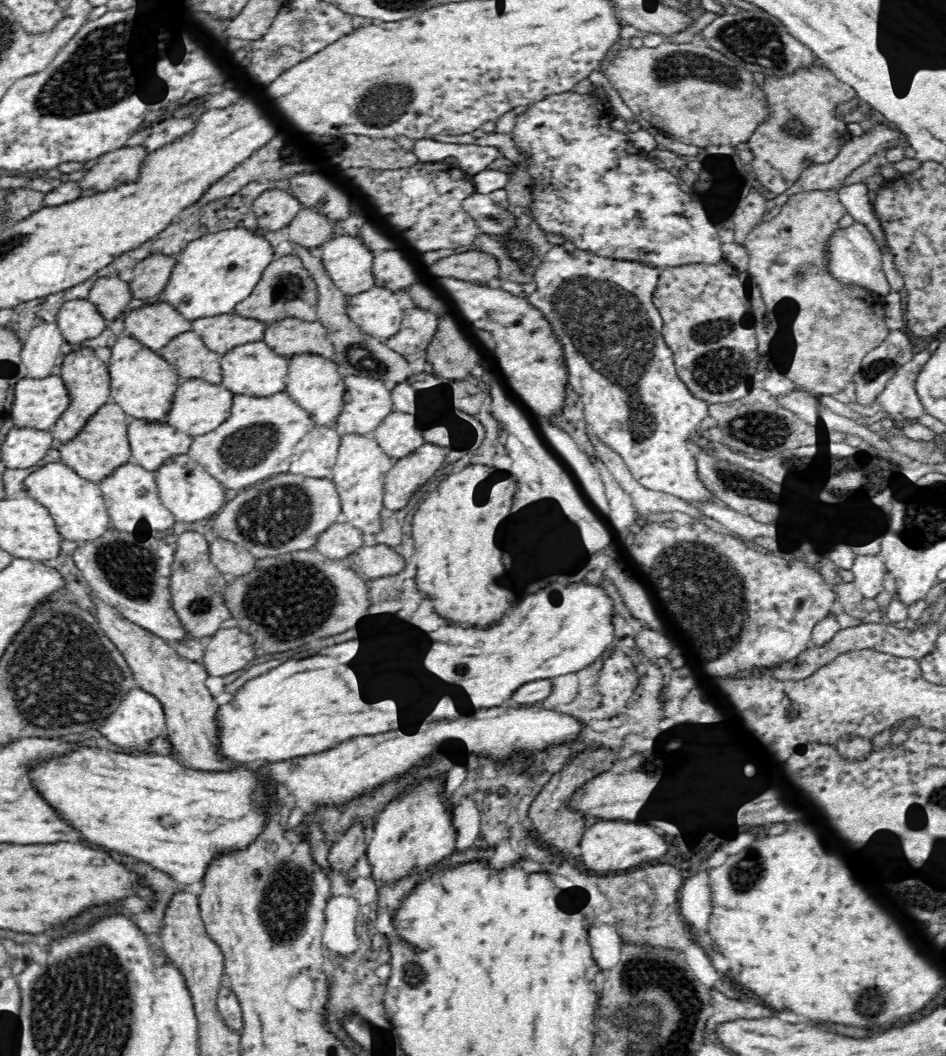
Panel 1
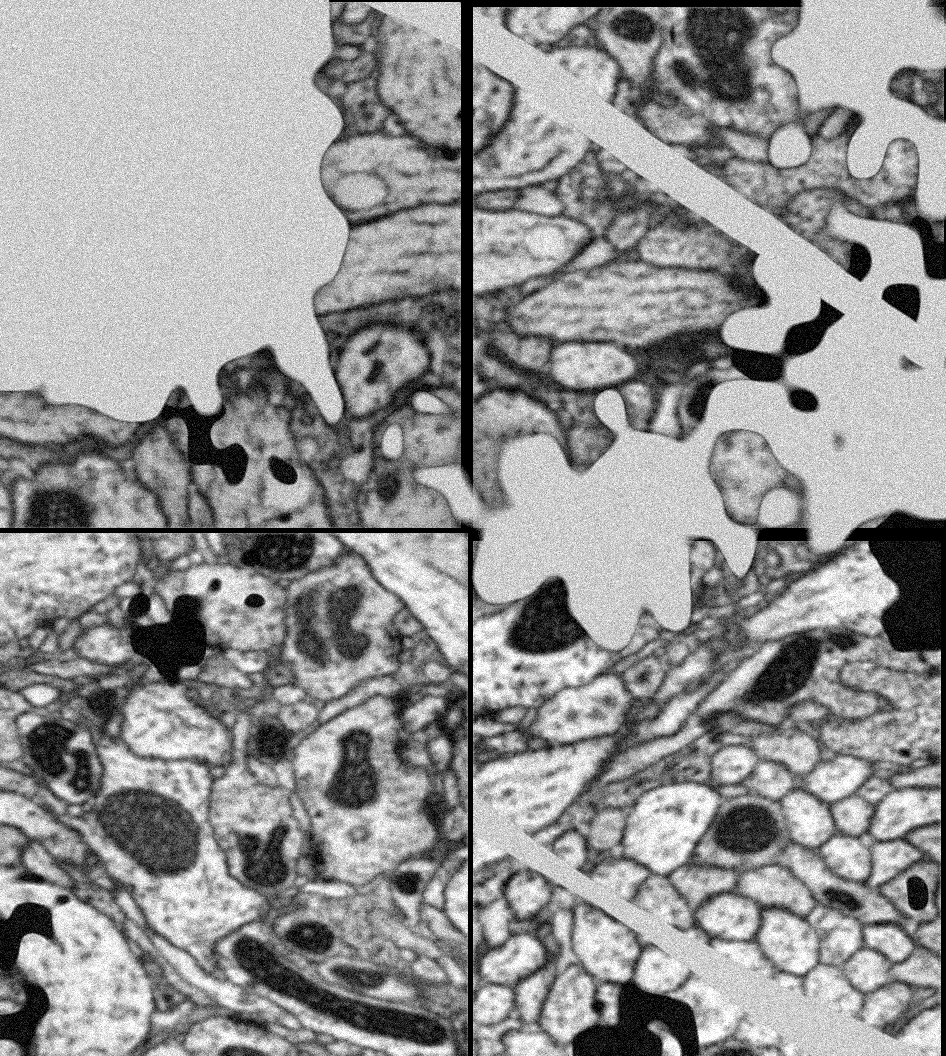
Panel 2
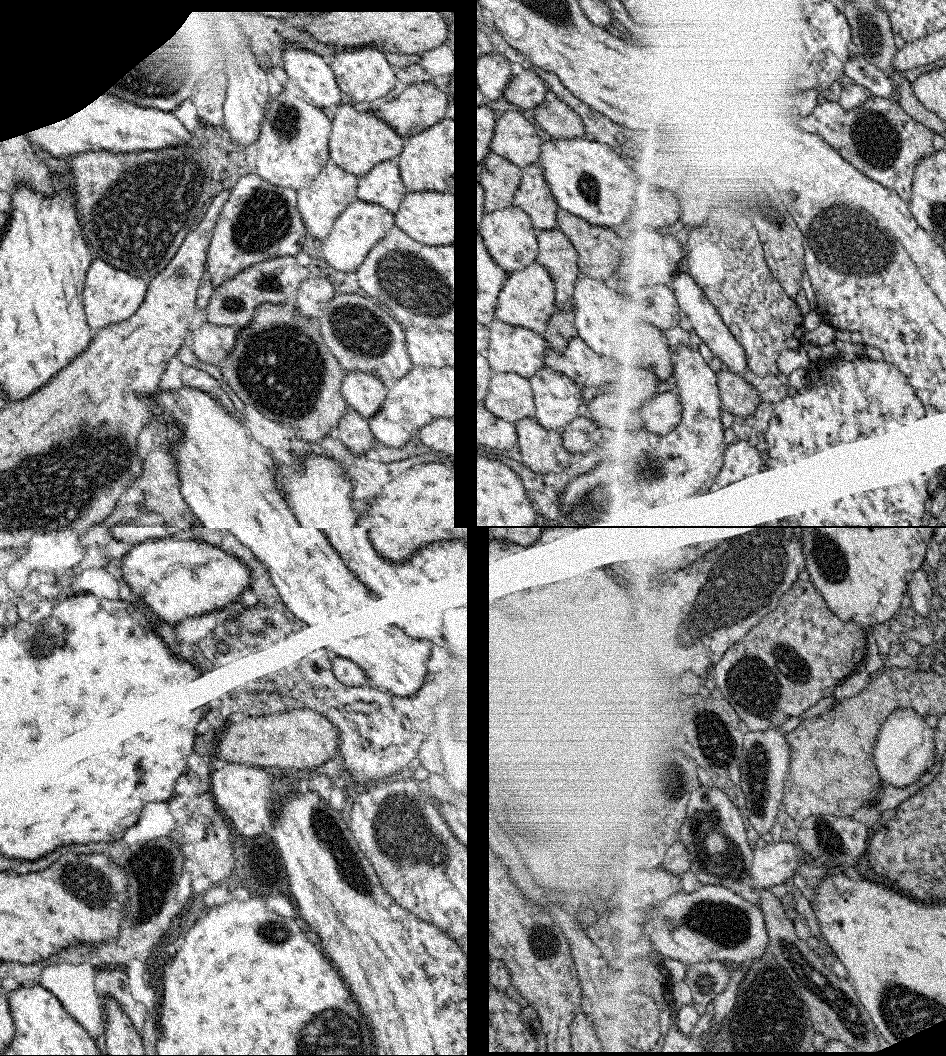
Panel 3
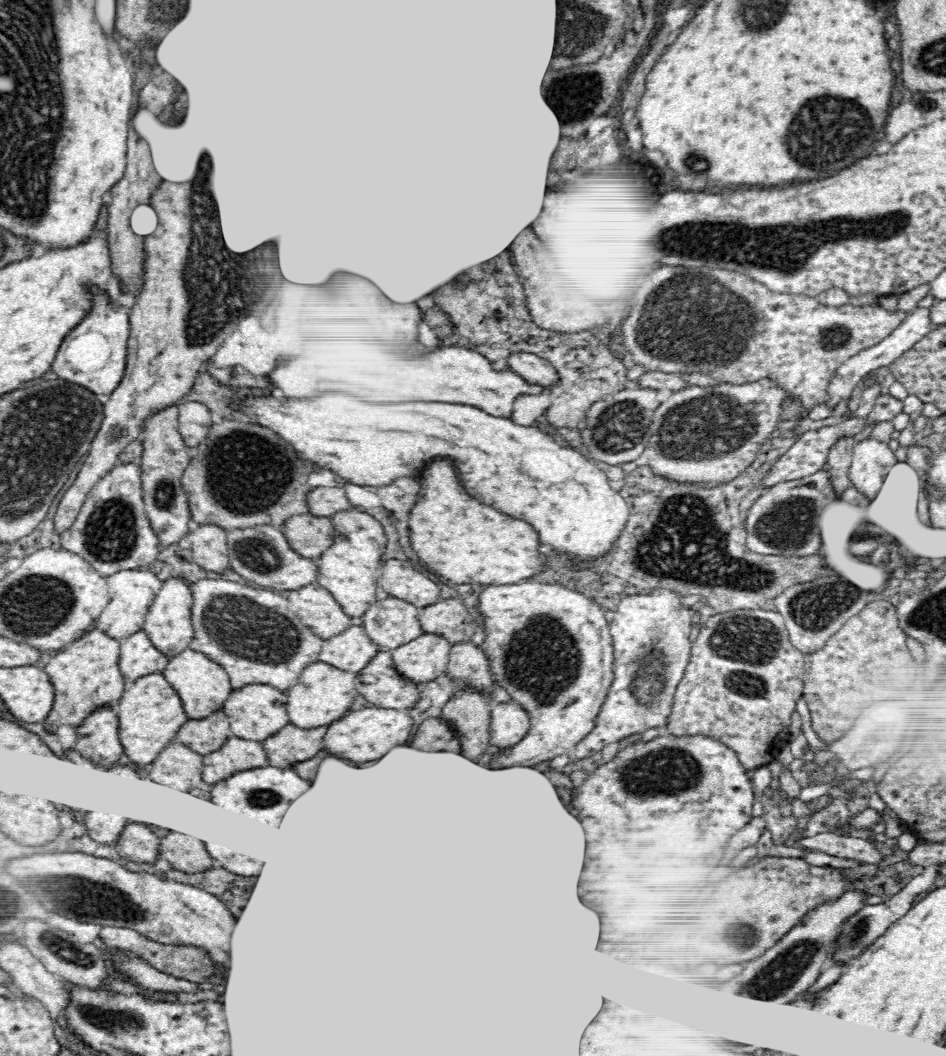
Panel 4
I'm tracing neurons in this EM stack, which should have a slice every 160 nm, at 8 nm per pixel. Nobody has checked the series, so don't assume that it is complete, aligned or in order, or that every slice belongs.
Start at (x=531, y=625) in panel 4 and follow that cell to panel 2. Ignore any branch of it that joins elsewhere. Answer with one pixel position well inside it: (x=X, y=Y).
(x=903, y=809)

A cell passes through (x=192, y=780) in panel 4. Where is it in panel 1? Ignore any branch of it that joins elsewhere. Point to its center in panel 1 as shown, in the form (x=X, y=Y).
(x=156, y=325)

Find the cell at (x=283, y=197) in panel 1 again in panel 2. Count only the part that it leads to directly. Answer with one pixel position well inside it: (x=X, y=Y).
(x=731, y=764)

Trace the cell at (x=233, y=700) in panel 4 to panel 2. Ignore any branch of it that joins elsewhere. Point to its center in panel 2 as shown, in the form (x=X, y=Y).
(x=729, y=915)

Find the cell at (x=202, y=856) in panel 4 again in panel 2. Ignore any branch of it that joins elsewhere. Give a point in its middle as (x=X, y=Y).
(x=607, y=829)

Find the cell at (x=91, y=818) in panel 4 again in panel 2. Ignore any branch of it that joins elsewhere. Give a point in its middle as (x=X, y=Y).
(x=528, y=892)

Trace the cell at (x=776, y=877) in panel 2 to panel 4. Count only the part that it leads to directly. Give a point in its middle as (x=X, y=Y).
(x=292, y=746)

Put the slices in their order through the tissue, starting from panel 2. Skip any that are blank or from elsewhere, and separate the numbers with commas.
2, 1, 3, 4

